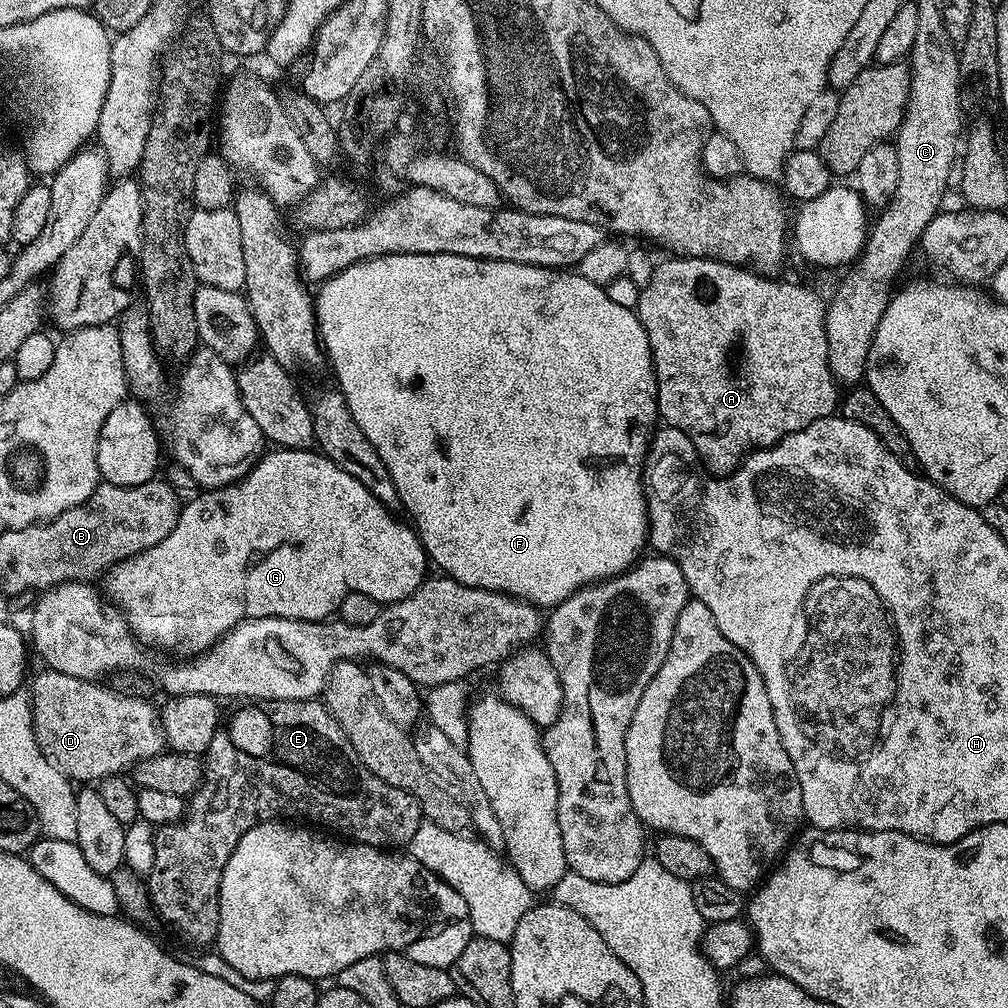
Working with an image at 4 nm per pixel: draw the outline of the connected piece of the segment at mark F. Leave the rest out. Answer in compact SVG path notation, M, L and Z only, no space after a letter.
M409 252L375 256L369 260L351 264L349 268L342 269L319 285L314 296L314 303L316 330L320 333L320 342L327 363L329 365L332 363L332 368L336 371L335 387L343 394L354 422L358 422L358 426L362 426L362 434L366 434L366 438L370 438L370 446L374 446L374 450L378 450L378 458L382 458L382 462L386 462L386 470L390 470L390 478L394 478L394 486L398 486L398 496L403 511L408 511L407 519L414 525L416 534L419 536L425 552L428 553L429 561L435 567L437 564L444 571L441 573L445 577L457 580L460 584L471 588L506 592L510 596L516 596L519 600L525 600L527 604L535 604L541 610L551 610L566 598L573 596L578 589L586 587L587 584L599 584L602 580L609 580L611 576L621 576L641 559L642 553L645 551L643 548L646 548L648 544L648 498L646 480L642 473L645 471L646 461L650 456L650 441L658 427L658 411L656 409L656 367L652 361L650 338L642 326L640 317L633 309L616 305L611 300L610 294L606 294L603 286L594 282L586 282L586 278L582 278L579 271L576 270L543 268L537 264L519 264L505 260L479 260L458 254L410 254Z

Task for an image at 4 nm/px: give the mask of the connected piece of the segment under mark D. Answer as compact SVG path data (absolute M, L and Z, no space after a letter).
M43 670L32 680L32 727L36 730L36 741L61 777L73 782L99 782L107 776L119 776L135 768L138 762L154 758L165 751L164 731L160 729L160 714L157 705L140 696L127 696L112 688L103 688L103 683L74 678L70 674Z

